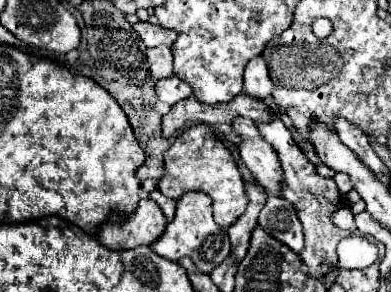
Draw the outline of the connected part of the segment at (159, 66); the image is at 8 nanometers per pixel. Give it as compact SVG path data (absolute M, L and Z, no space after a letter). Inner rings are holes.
M160 45L160 47L148 49L146 55L148 55L148 63L150 63L150 69L152 69L152 75L156 79L172 75L172 53L170 53L168 45Z

